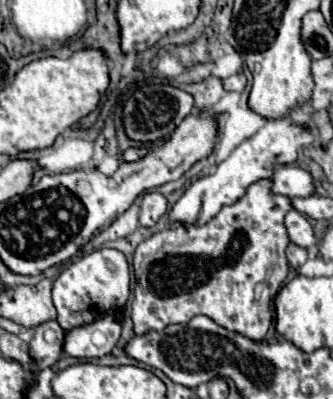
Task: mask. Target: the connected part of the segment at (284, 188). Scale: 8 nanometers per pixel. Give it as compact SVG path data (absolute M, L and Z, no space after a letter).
M283 166L273 174L273 192L289 198L307 198L315 194L313 176L299 166Z

